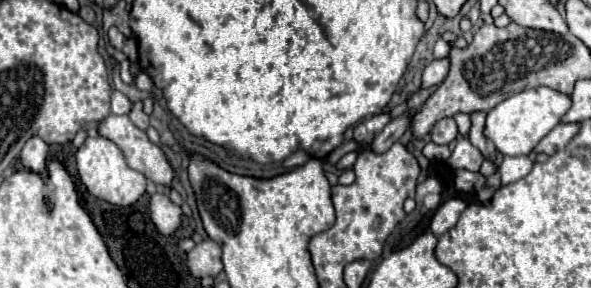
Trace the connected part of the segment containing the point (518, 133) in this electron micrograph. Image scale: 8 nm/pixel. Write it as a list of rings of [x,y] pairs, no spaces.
[[[550,87],[526,89],[506,97],[488,113],[484,135],[496,145],[502,155],[530,155],[540,139],[544,139],[562,121],[568,109],[570,97],[562,95],[560,91],[554,91]]]

